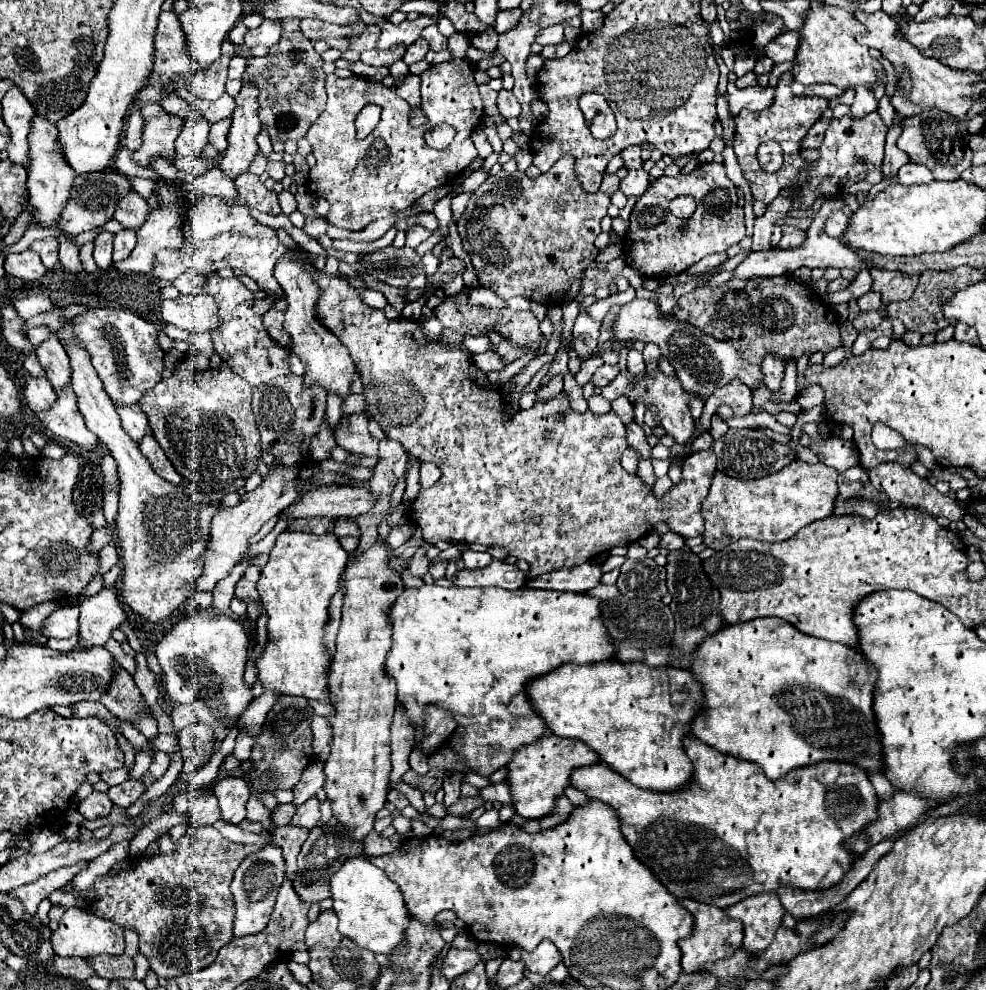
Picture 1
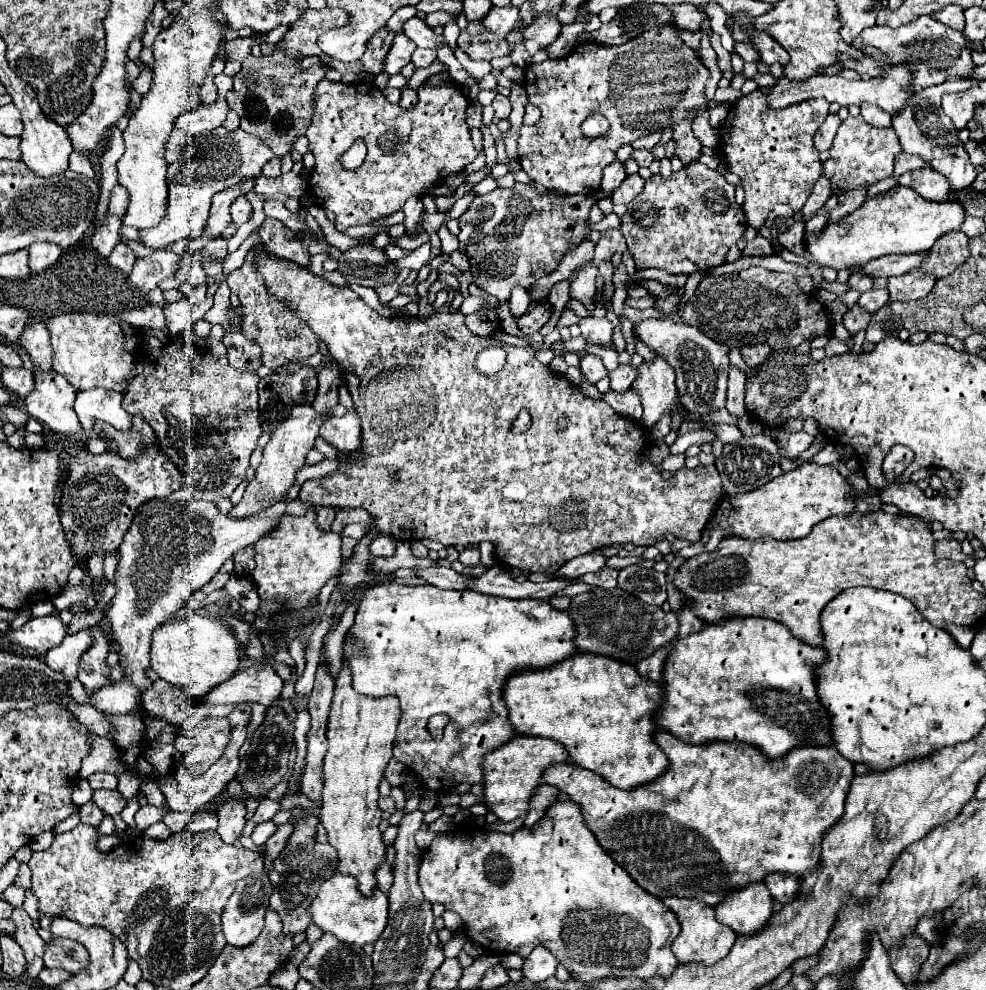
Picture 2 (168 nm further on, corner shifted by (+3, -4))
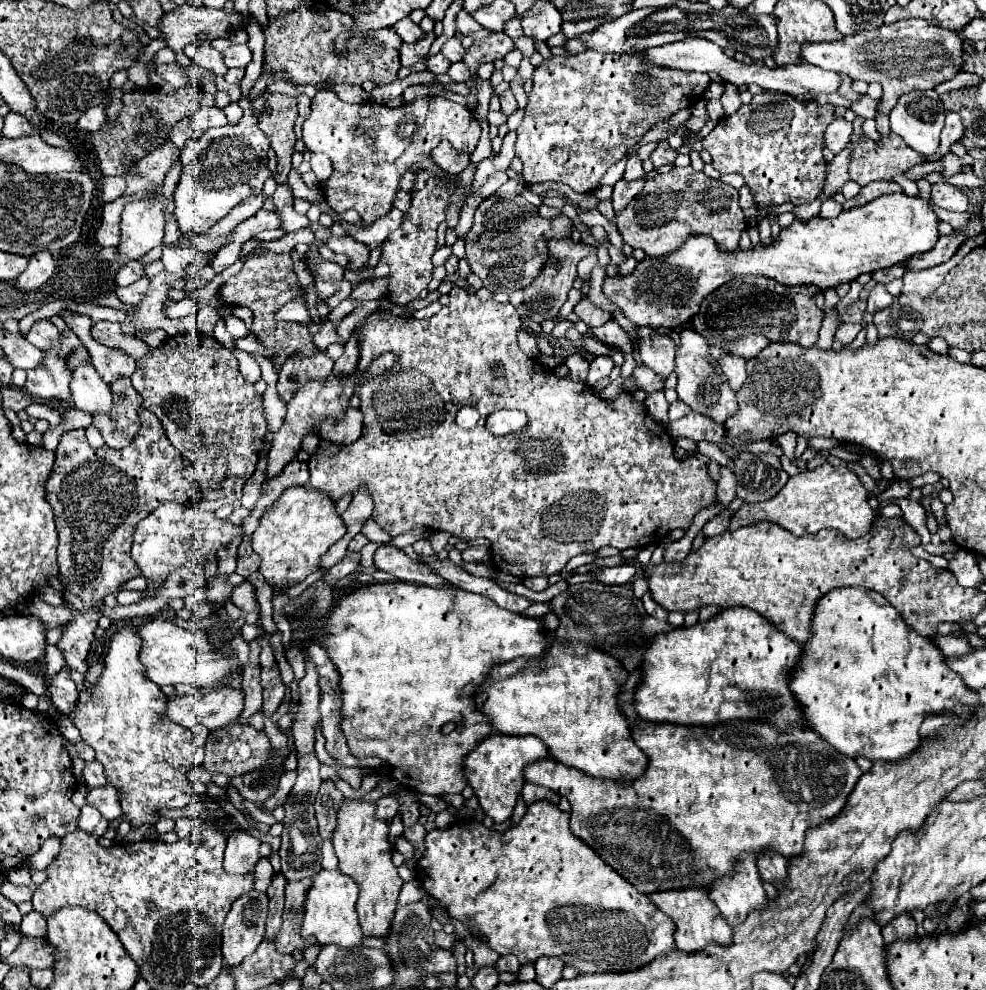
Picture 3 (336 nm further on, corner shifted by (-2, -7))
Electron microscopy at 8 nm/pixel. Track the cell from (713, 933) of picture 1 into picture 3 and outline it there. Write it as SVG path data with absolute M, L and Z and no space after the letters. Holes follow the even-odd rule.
M678 889L678 891L662 891L648 895L652 903L656 903L674 923L676 933L674 941L680 951L702 951L708 943L720 943L720 945L732 945L732 929L726 925L722 913L714 905L714 901L708 897L706 889Z

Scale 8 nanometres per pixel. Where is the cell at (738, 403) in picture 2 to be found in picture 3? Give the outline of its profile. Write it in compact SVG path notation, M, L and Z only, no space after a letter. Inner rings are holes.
M724 355L722 359L718 359L724 375L728 377L728 383L730 383L730 389L734 393L738 393L748 377L746 373L746 361L742 357L736 357L736 355Z

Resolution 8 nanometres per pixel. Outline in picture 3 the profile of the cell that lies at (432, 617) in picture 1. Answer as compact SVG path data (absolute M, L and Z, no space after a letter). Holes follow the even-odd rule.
M376 583L376 585L368 585L362 589L352 591L350 595L338 599L336 609L326 617L320 633L316 635L328 649L330 659L334 661L338 673L340 673L340 689L342 689L342 731L348 739L348 747L350 753L356 757L368 757L368 755L376 755L386 759L394 769L398 769L398 781L410 789L416 789L418 793L426 793L426 795L444 795L444 793L460 793L468 781L464 775L464 761L466 755L480 743L484 741L490 733L492 733L492 723L490 717L484 715L478 707L476 707L476 691L478 687L486 681L490 669L498 663L504 661L512 661L516 657L542 657L542 653L546 653L546 649L550 649L550 645L554 643L554 639L548 635L548 631L542 627L542 619L538 617L522 617L518 613L512 613L508 609L502 609L498 605L494 605L494 601L490 601L484 595L478 593L468 593L462 589L450 589L450 587L426 587L426 585L410 585L410 583ZM444 723L454 723L454 731L450 735L442 735L440 727Z

